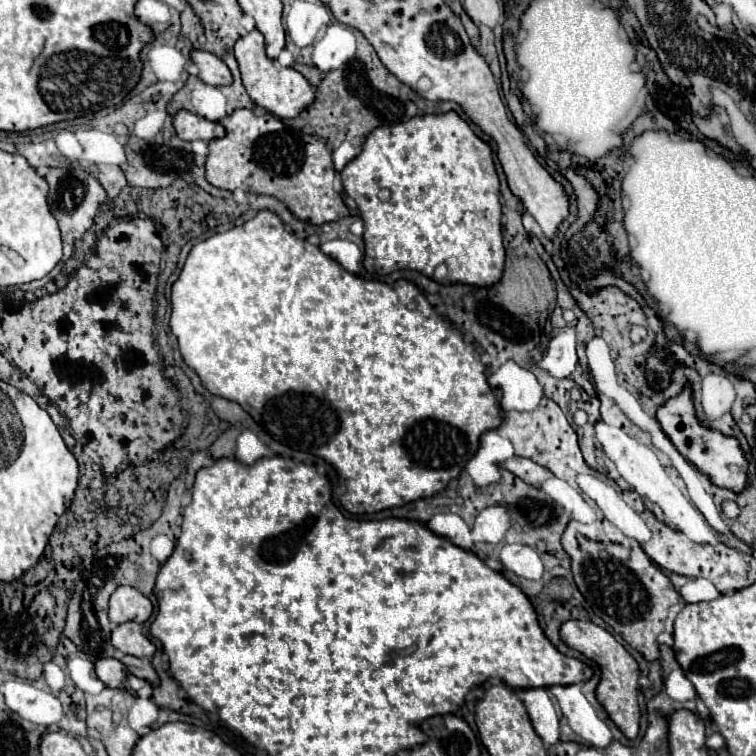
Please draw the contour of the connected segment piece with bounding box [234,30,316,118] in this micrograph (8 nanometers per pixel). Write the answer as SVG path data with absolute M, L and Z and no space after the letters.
M252 30L246 36L242 36L234 46L234 54L242 72L244 88L248 90L250 98L258 106L272 112L274 116L296 118L302 114L302 110L306 110L316 100L316 88L298 70L284 68L278 60L266 56L266 42L258 30Z

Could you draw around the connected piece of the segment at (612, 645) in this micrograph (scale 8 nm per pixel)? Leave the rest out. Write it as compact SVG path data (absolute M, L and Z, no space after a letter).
M582 620L566 622L560 628L560 636L564 638L564 642L568 642L568 646L572 646L574 650L578 650L580 654L584 654L586 658L594 660L600 666L602 678L600 678L600 684L596 688L596 698L606 708L606 712L612 718L612 722L630 740L634 740L638 736L638 730L640 730L640 704L638 704L640 668L638 668L636 660L632 658L632 654L610 632L606 632L604 628L596 626L594 622L582 622Z

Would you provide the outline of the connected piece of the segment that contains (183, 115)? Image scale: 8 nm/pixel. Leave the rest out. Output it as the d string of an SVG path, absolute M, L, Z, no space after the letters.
M180 110L174 116L174 128L180 134L180 138L184 140L214 140L214 138L222 138L226 134L224 126L218 122L210 122L198 114L192 114L188 110Z

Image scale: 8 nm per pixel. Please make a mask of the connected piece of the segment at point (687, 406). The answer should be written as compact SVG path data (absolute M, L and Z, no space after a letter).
M686 384L682 392L670 400L666 400L662 406L656 410L656 420L664 434L670 438L670 442L676 446L676 450L692 462L714 486L732 490L734 494L740 494L742 490L748 488L748 460L746 452L742 450L738 438L726 436L718 430L706 428L700 424L696 410L694 410L694 400L692 400L692 384Z

